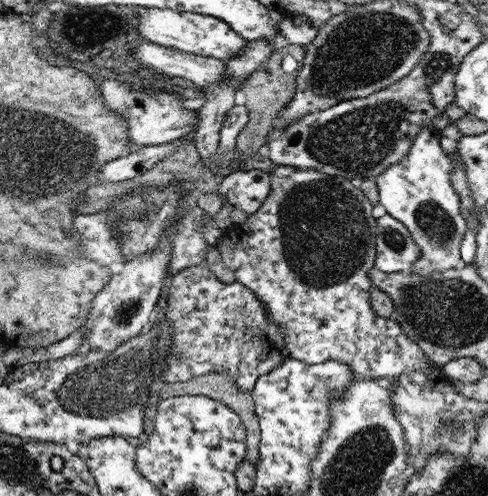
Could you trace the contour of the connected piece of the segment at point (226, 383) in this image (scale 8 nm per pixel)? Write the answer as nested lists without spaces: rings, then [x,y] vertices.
[[[206,374],[181,383],[159,383],[157,390],[161,398],[172,396],[190,396],[204,395],[219,401],[236,411],[241,418],[242,424],[246,430],[247,459],[255,466],[259,459],[259,444],[261,442],[261,431],[259,418],[255,411],[255,402],[253,401],[250,391],[243,391],[228,374]]]

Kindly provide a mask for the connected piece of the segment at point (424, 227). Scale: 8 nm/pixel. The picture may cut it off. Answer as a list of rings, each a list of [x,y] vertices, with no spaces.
[[[425,126],[412,142],[408,154],[374,180],[379,203],[410,231],[413,242],[421,250],[419,259],[406,270],[420,276],[438,270],[444,272],[462,264],[461,242],[468,227],[460,212],[459,196],[451,187],[455,160],[442,150],[440,137],[440,129]]]

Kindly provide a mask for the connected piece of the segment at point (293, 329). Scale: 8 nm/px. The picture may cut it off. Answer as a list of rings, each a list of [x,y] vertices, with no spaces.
[[[276,165],[270,171],[271,189],[267,199],[262,203],[254,214],[248,215],[248,218],[242,223],[232,223],[232,225],[223,231],[223,237],[220,244],[212,245],[212,249],[219,252],[220,258],[224,261],[227,267],[234,271],[236,280],[249,288],[258,301],[264,303],[266,311],[268,311],[268,319],[284,329],[286,333],[286,350],[290,352],[290,357],[294,360],[304,362],[305,364],[320,364],[326,360],[336,360],[346,364],[352,370],[355,381],[377,379],[382,377],[394,377],[408,375],[410,372],[417,371],[418,373],[430,374],[432,369],[440,368],[432,360],[428,360],[422,354],[419,344],[410,340],[402,332],[402,328],[396,321],[389,318],[378,317],[372,307],[370,307],[370,285],[371,280],[367,275],[370,268],[375,266],[375,254],[377,253],[375,247],[375,240],[377,239],[377,219],[372,217],[372,203],[363,195],[359,183],[351,179],[346,179],[342,176],[330,176],[312,168],[298,169],[291,166]]]

